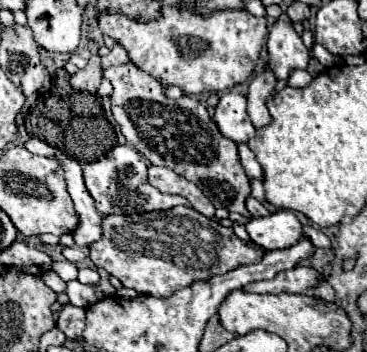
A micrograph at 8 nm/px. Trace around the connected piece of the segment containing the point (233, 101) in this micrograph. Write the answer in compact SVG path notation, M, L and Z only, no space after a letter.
M224 93L214 107L212 119L216 121L220 133L234 143L246 143L256 133L246 113L246 97L240 93Z

